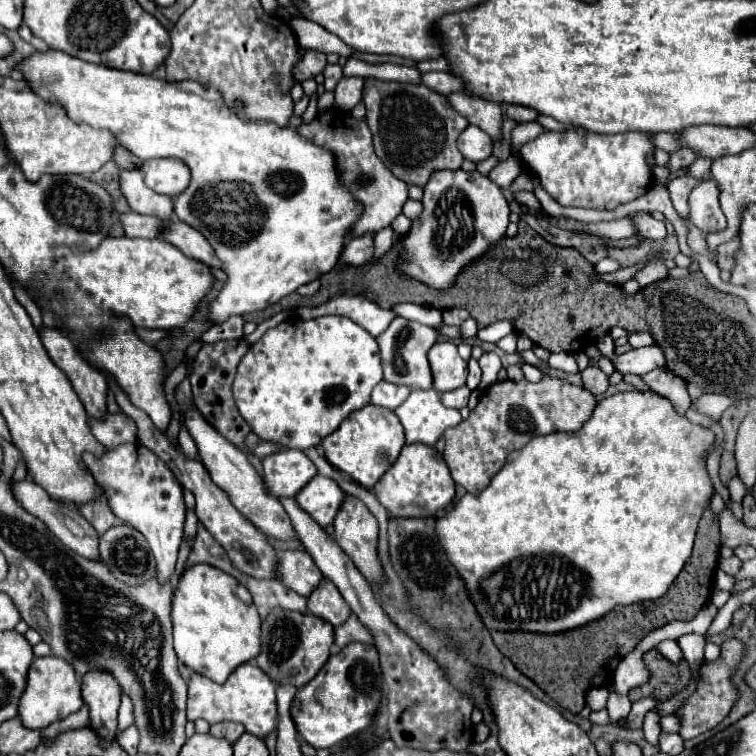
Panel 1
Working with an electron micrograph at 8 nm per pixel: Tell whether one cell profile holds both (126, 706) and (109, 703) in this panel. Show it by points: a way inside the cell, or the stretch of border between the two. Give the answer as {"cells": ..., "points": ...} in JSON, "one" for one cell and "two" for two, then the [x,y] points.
{"cells":"two","points":[[114,739],[116,729],[118,726],[118,711],[120,708],[120,701],[122,695]]}

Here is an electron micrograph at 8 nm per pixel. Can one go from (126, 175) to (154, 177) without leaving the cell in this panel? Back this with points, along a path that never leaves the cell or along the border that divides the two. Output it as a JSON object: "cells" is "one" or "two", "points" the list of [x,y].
{"cells":"two","points":[[142,169],[145,184],[147,184],[147,186],[149,186],[151,190],[154,190],[159,194],[164,194],[165,196],[170,196],[174,199]]}

